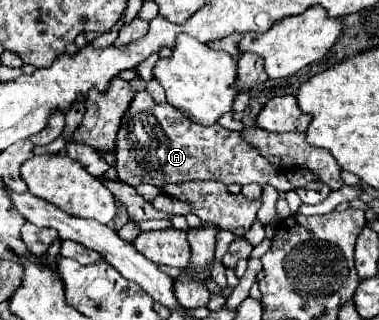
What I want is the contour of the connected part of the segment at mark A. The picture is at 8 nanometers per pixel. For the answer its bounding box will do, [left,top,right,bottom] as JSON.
[116,91,294,191]

